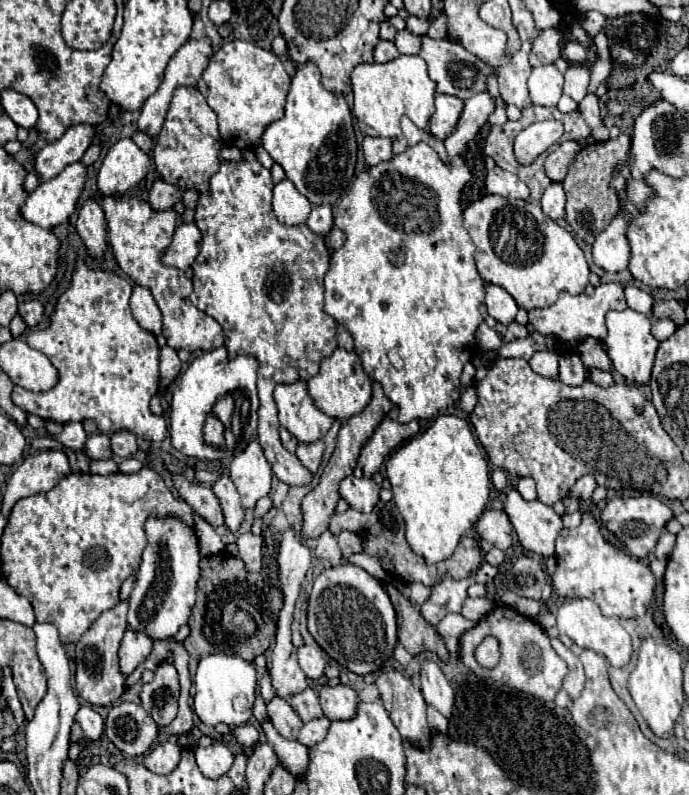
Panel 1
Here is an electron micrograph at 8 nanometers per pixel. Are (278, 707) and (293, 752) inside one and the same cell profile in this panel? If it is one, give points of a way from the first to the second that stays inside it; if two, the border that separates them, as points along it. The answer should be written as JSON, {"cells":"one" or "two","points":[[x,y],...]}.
{"cells":"two","points":[[268,718],[282,737],[297,740]]}

